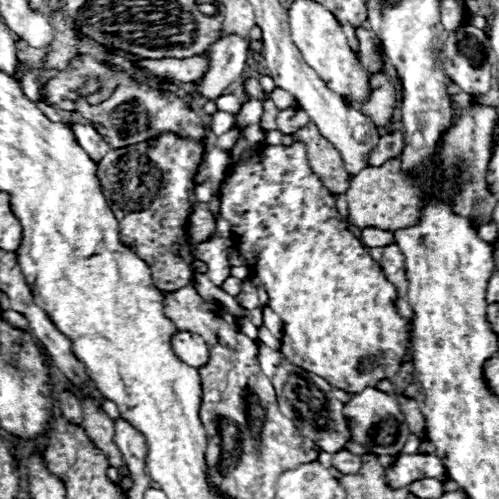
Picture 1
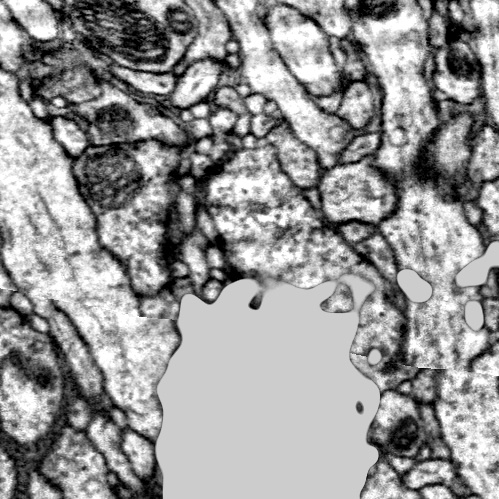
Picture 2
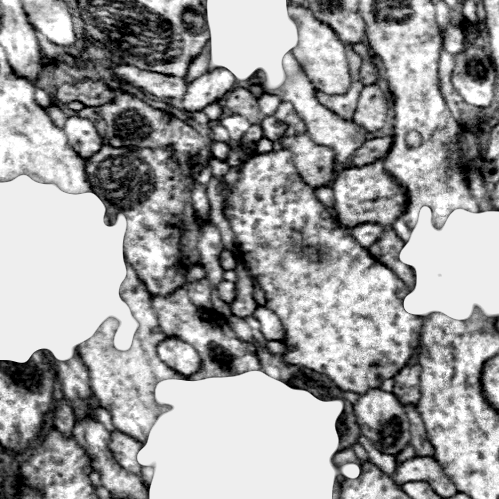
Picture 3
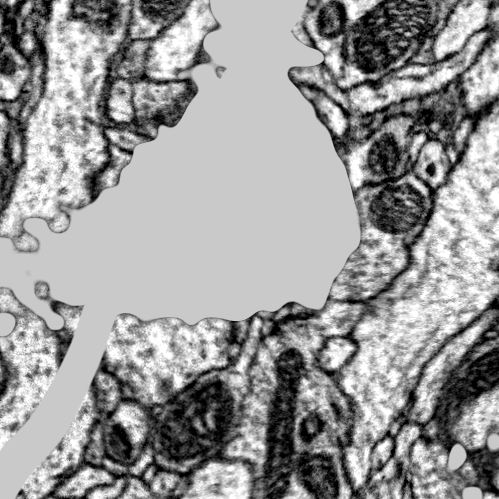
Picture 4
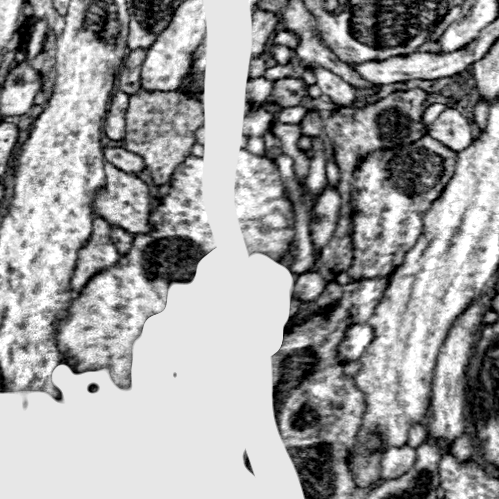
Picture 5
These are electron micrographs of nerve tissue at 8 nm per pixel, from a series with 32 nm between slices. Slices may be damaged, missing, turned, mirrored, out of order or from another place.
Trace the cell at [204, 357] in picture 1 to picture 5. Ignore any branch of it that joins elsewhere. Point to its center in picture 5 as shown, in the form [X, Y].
[355, 338]

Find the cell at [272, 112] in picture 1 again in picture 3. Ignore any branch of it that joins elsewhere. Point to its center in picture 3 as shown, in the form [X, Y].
[253, 135]

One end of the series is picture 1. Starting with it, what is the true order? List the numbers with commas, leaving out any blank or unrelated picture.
1, 2, 3, 4, 5

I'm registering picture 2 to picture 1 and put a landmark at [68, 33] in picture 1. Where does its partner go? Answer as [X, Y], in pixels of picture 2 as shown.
[68, 27]

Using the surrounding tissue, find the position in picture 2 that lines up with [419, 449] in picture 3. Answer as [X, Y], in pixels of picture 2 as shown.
[435, 451]

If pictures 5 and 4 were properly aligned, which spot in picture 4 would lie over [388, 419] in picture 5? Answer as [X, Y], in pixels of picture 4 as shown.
[374, 418]

